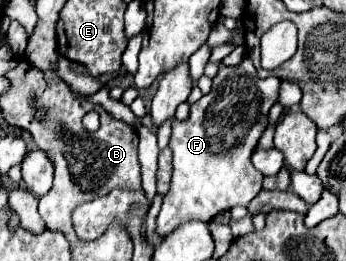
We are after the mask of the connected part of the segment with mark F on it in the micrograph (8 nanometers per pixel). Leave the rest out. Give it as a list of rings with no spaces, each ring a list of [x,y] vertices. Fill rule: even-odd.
[[[249,57],[247,61],[235,67],[227,67],[225,63],[219,63],[219,71],[213,77],[211,91],[191,105],[189,117],[185,121],[173,119],[173,135],[169,141],[169,147],[173,151],[173,179],[171,179],[171,189],[165,195],[163,207],[157,215],[157,233],[161,237],[169,235],[175,227],[179,227],[185,221],[191,219],[209,221],[223,209],[233,209],[237,205],[247,207],[251,199],[261,191],[263,177],[251,165],[251,153],[267,127],[269,109],[277,103],[279,85],[281,85],[279,79],[277,81],[259,79],[253,61]]]

